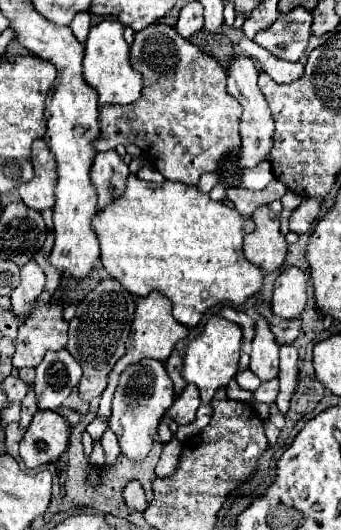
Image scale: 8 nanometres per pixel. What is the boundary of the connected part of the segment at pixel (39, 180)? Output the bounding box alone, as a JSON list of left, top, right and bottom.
[19,139,57,211]

